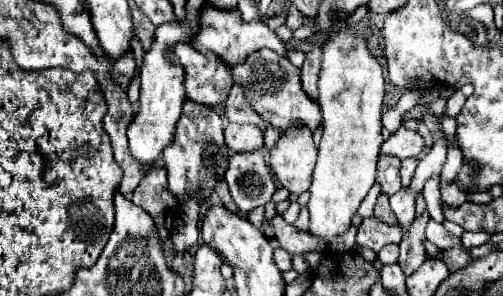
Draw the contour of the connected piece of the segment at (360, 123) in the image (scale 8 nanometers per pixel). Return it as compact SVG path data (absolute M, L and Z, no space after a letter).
M346 20L336 22L330 40L322 46L322 70L320 70L320 80L318 80L318 90L320 90L320 110L322 110L322 124L324 124L324 134L318 146L318 162L314 168L314 180L310 186L310 232L324 240L330 242L338 234L344 234L350 228L350 220L356 214L360 202L368 194L368 190L374 186L376 180L376 162L380 156L380 146L382 146L382 98L384 98L384 74L382 66L378 60L370 54L366 38L356 36L348 26Z

